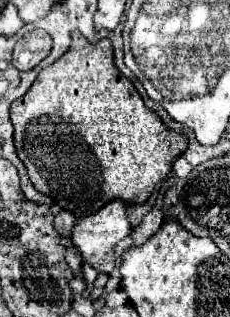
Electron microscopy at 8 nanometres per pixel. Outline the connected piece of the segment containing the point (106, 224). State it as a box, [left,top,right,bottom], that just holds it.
[73,200,133,274]

